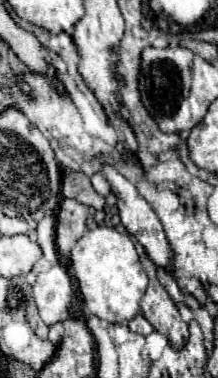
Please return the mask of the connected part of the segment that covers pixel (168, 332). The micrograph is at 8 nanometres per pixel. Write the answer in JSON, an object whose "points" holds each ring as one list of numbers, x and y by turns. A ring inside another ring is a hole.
{"points":[[142,255,140,261,142,261,142,265,148,273,148,279,150,279,150,285,140,301,140,311,158,333,164,333,170,339,170,343,174,347,182,347,182,343,186,343,188,323,182,321,174,301,170,299,170,295,166,293,166,289,158,281,156,265,150,261,150,257]]}

